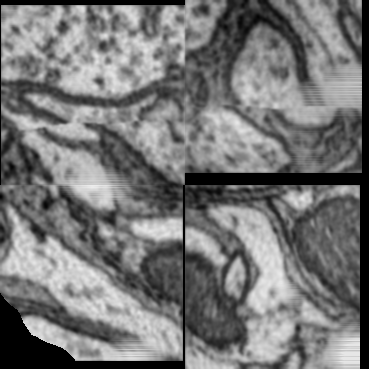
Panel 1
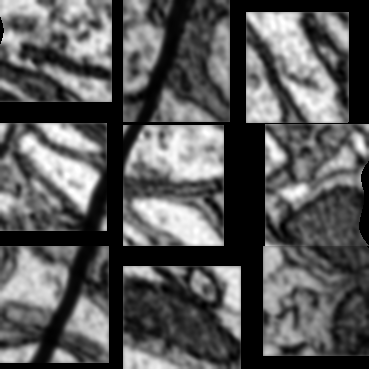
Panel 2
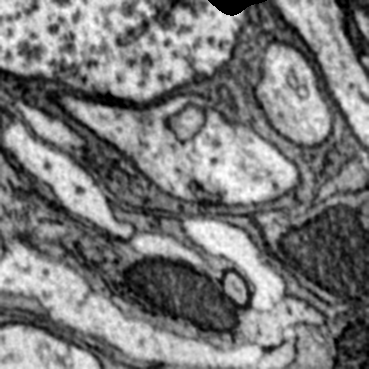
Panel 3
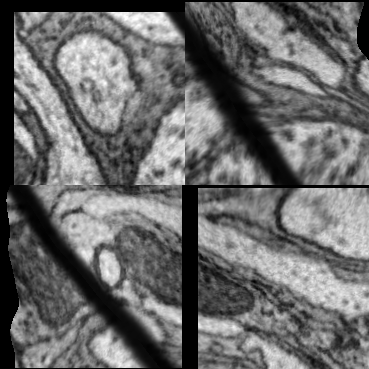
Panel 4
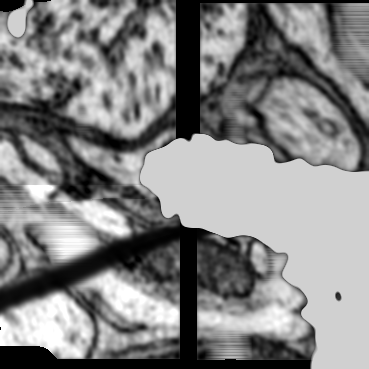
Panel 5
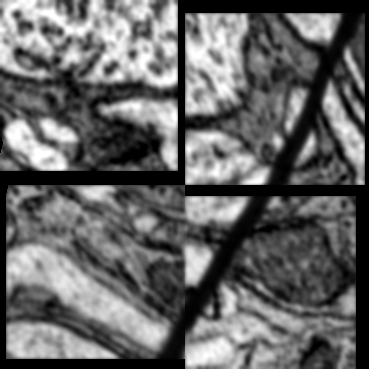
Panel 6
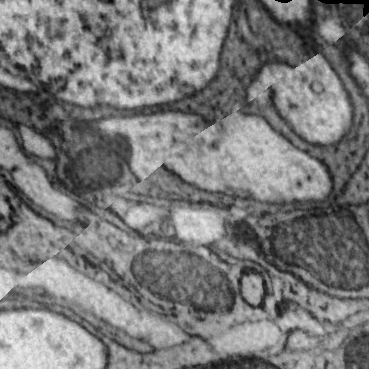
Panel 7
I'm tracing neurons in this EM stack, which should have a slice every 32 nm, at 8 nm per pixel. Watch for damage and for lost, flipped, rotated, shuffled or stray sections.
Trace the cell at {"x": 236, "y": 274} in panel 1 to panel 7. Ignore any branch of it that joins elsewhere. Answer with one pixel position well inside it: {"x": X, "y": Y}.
{"x": 253, "y": 288}

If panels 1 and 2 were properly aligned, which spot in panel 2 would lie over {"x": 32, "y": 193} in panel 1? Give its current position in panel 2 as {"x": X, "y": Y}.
{"x": 34, "y": 208}

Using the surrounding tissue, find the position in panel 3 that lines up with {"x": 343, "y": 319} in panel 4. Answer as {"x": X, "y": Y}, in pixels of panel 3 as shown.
{"x": 28, "y": 250}

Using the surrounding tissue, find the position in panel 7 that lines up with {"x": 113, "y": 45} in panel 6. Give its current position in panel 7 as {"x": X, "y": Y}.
{"x": 87, "y": 66}

